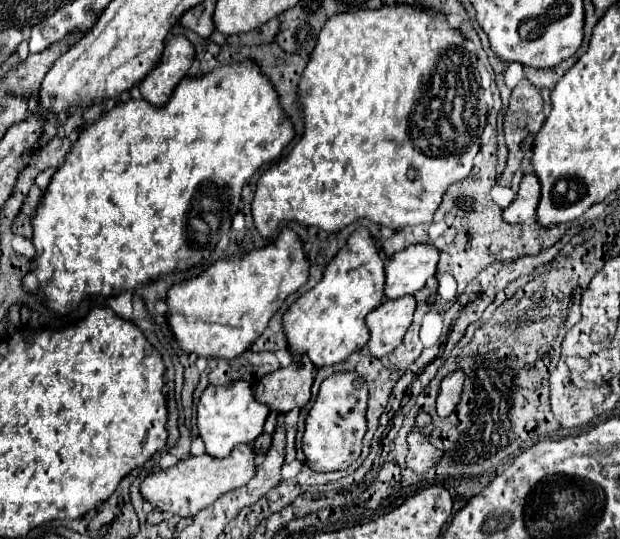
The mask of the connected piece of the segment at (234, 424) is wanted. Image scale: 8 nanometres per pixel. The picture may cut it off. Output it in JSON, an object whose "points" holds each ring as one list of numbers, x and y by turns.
{"points":[[237,380,225,386,209,384,201,394,201,400,197,406,199,436,205,442,207,454,213,458,227,458,237,444,253,442,263,432,267,416,269,416,269,408,257,402,249,382]]}

